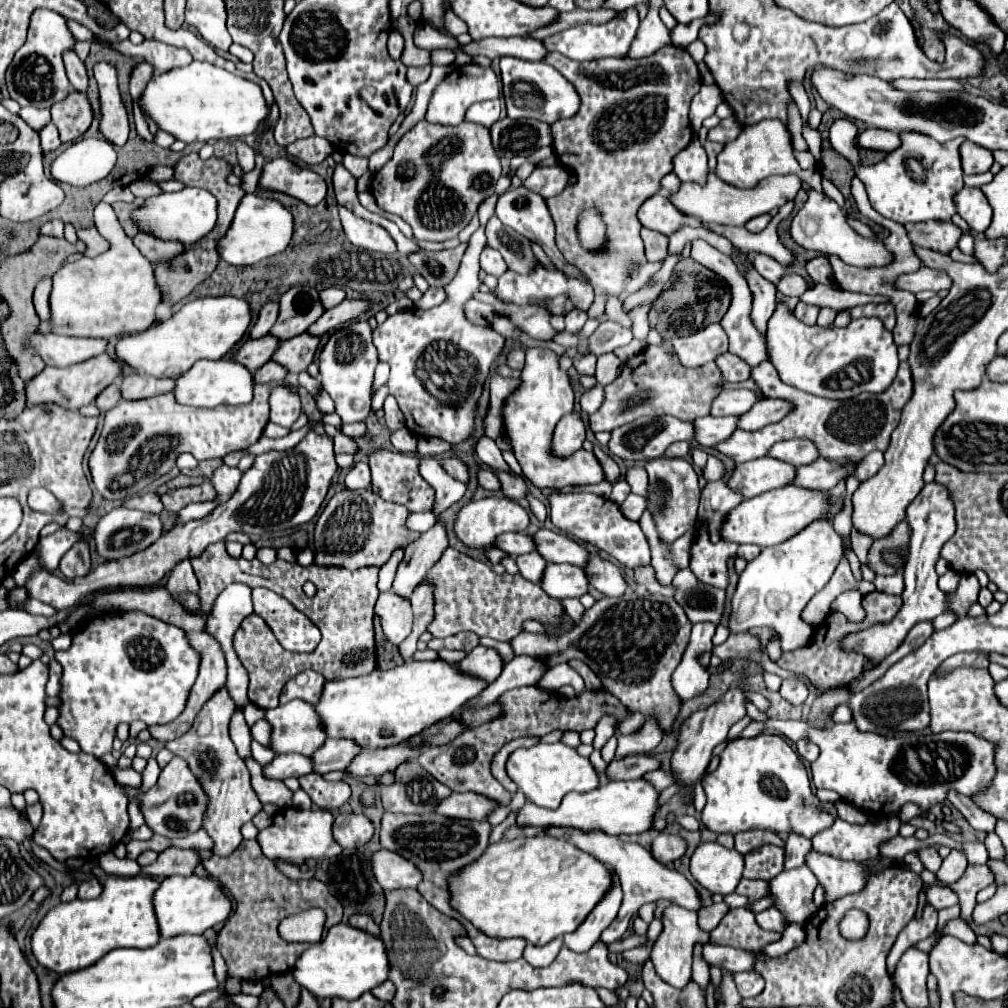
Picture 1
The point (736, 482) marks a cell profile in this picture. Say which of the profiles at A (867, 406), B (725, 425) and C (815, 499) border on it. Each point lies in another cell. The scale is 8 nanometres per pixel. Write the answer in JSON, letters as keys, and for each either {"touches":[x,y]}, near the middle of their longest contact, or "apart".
{"A":{"touches":[752,460]},"B":"apart","C":{"touches":[765,491]}}

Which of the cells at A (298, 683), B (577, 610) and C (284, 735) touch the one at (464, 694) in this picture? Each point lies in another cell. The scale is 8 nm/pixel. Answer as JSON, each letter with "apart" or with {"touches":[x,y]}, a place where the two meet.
{"A":{"touches":[321,693]},"B":"apart","C":{"touches":[320,722]}}

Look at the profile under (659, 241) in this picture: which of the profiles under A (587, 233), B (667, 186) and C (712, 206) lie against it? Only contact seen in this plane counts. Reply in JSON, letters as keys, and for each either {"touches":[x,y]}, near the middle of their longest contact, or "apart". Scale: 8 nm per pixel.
{"A":"apart","B":"apart","C":"apart"}

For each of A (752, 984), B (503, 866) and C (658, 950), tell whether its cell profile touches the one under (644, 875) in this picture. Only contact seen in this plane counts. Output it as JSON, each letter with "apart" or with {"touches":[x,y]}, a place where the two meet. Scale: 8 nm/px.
{"A":"apart","B":{"touches":[579,848]},"C":{"touches":[683,907]}}

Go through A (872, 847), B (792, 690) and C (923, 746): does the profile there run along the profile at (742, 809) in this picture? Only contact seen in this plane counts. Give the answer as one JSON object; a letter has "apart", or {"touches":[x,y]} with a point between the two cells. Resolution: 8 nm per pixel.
{"A":{"touches":[825,828]},"B":"apart","C":{"touches":[780,735]}}

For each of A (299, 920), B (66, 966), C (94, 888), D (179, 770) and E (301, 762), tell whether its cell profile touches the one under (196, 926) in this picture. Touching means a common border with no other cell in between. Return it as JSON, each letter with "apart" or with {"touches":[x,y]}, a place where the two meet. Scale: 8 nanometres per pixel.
{"A":"apart","B":{"touches":[154,910]},"C":"apart","D":"apart","E":"apart"}

